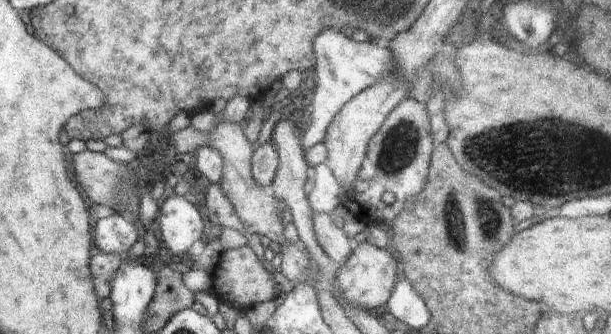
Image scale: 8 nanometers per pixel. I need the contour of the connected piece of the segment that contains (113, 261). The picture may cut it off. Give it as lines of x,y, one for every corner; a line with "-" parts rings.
97,251
90,259
91,277
100,300
110,297
112,281
115,273
125,265
126,262
138,260
130,253
115,255
115,253
103,253

